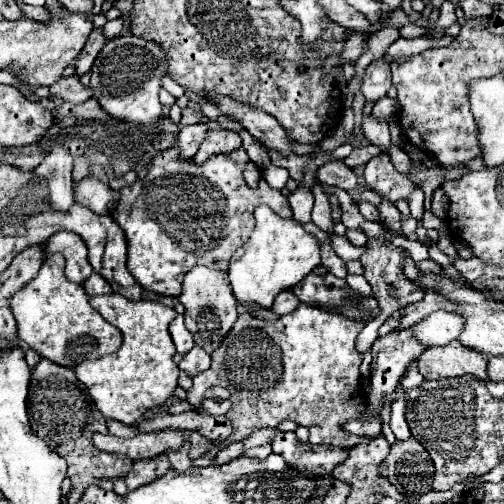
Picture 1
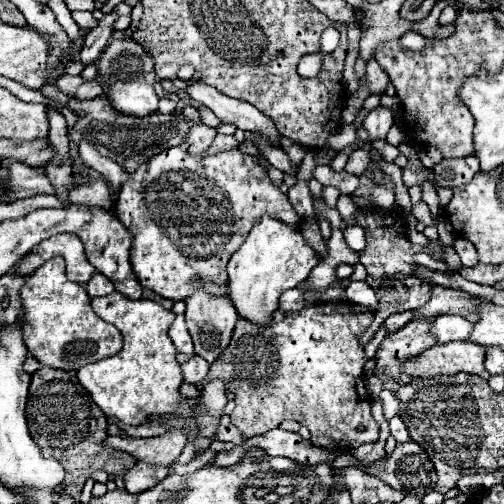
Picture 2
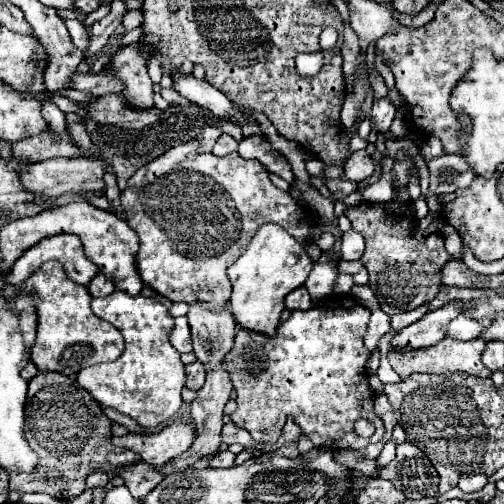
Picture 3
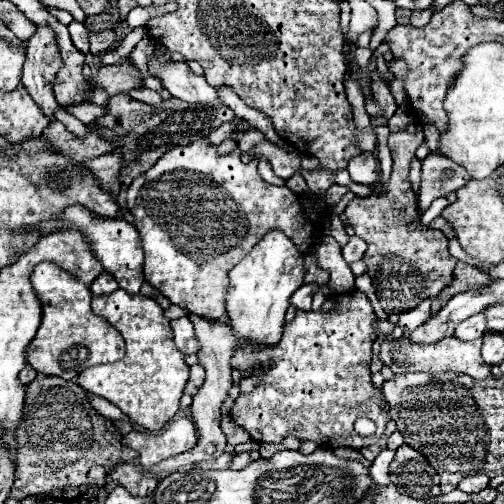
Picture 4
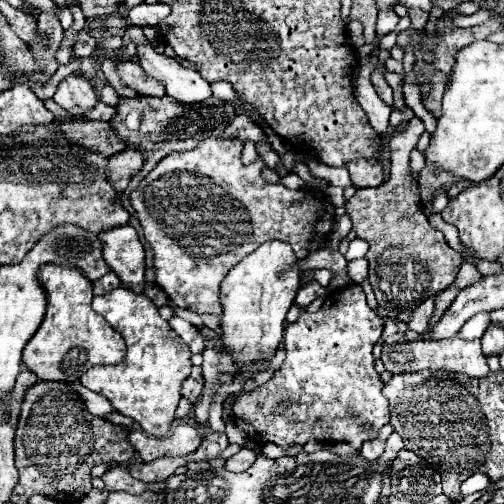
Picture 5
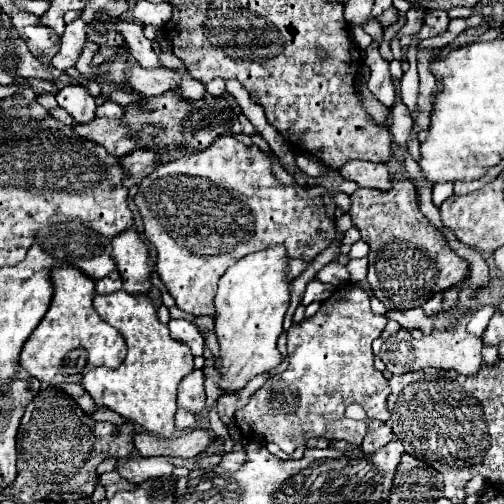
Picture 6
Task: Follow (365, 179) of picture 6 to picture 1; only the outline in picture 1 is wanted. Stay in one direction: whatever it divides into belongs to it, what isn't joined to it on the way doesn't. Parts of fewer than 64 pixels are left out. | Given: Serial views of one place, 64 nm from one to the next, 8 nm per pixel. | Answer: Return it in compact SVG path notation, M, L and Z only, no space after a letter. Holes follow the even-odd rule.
M368 144L368 146L358 146L358 148L352 150L350 156L344 158L344 164L346 164L346 166L364 166L368 160L372 160L372 158L378 156L378 154L380 154L380 148L376 148L376 146L372 146L372 144Z

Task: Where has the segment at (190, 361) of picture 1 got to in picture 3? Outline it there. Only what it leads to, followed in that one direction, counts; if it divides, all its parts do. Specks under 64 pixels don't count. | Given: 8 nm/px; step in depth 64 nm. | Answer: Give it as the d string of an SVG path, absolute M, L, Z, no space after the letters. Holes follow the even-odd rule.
M198 360L194 364L188 364L186 366L186 386L192 388L192 390L198 390L202 384L204 384L204 364L200 364Z

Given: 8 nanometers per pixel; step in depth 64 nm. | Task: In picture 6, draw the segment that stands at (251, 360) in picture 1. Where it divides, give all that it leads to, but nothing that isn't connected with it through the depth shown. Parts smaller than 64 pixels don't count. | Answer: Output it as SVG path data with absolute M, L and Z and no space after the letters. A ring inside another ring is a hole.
M346 284L346 290L336 290L312 318L292 324L288 328L288 368L267 379L248 404L234 414L244 438L262 444L274 442L286 454L292 454L310 438L346 440L360 446L370 420L386 422L390 418L386 408L390 386L382 372L374 368L372 356L372 342L382 334L386 322L386 316L372 312L370 298L360 286ZM354 402L364 408L366 420L346 418L344 410Z

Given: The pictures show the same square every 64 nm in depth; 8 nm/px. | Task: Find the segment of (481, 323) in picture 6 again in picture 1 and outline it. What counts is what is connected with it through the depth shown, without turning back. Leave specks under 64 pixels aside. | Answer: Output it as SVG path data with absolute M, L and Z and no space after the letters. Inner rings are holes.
M436 310L422 318L420 322L412 324L410 330L414 332L416 340L420 340L424 346L444 346L452 340L456 340L462 332L464 320L452 312Z

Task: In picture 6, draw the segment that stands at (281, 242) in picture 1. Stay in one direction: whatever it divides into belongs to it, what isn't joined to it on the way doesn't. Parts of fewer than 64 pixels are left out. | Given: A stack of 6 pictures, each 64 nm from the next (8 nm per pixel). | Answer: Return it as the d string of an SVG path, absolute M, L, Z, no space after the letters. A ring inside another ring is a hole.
M272 246L250 256L244 256L224 272L216 294L216 326L220 342L220 388L236 392L258 374L264 374L280 364L276 340L282 334L282 320L290 304L288 252L284 246Z

